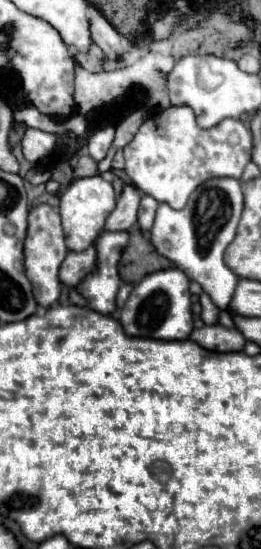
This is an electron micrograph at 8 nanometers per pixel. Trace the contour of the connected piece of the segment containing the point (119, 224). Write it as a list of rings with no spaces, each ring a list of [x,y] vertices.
[[[126,186],[118,198],[116,208],[108,216],[104,230],[106,232],[118,232],[118,230],[126,232],[128,228],[132,228],[136,224],[138,204],[140,204],[140,192],[134,186]]]

